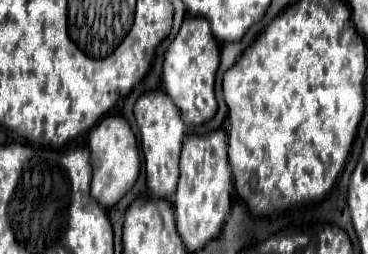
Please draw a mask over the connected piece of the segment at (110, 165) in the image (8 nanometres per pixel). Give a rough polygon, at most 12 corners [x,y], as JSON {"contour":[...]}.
{"contour":[[121,115],[89,131],[91,197],[115,205],[139,175],[137,141]]}

